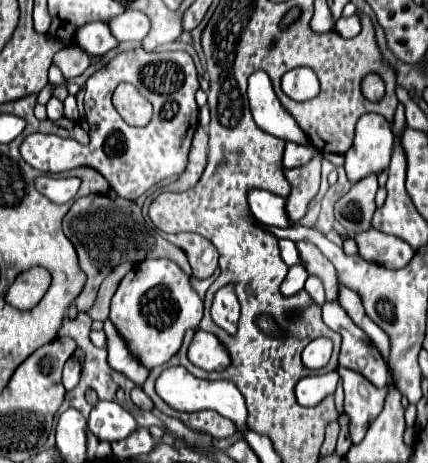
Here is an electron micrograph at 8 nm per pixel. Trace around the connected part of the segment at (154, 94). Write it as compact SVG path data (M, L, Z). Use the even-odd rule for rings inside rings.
M142 47L118 53L110 63L106 63L102 69L98 69L84 85L85 116L90 125L90 143L80 145L72 138L56 137L56 135L44 135L44 133L32 133L24 139L20 153L28 165L42 173L64 173L76 167L92 167L98 173L104 175L104 179L110 183L110 187L118 193L122 199L138 199L142 193L146 193L152 185L168 179L178 177L188 163L188 151L192 144L194 131L198 127L198 107L194 101L194 95L198 91L198 73L194 67L192 57L186 51L162 51L162 53L148 53ZM120 83L132 83L146 99L154 105L154 117L146 127L130 127L126 125L118 111L112 107L112 93Z

